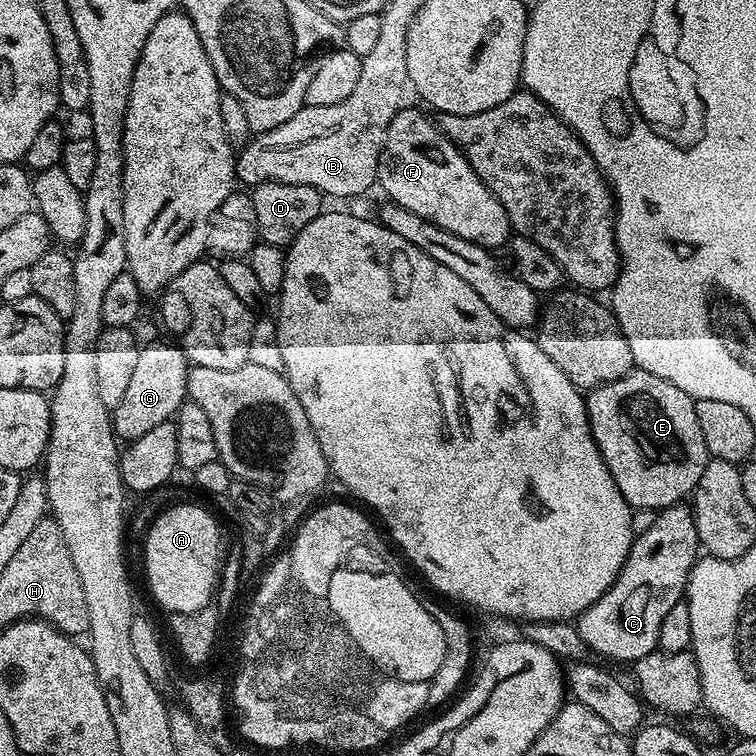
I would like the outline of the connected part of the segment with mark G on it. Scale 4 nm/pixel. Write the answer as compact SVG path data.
M145 343L141 347L122 402L118 402L118 406L111 409L112 428L121 441L131 442L142 438L142 434L154 430L154 426L172 420L186 402L190 361L179 344L168 343Z

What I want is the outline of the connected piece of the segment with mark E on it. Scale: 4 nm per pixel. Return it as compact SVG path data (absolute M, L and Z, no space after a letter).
M633 370L614 382L604 384L601 388L591 389L591 391L587 393L586 403L588 405L588 425L592 431L594 442L602 454L602 458L606 462L610 474L614 478L618 490L622 490L622 498L626 498L626 502L633 510L640 510L640 508L652 508L651 510L669 508L675 504L687 501L689 497L691 497L698 486L698 478L702 478L702 470L706 470L710 459L708 451L706 450L706 441L702 439L702 430L698 426L696 400L694 399L693 393L682 390L680 385L674 383L671 378L659 376L655 370Z

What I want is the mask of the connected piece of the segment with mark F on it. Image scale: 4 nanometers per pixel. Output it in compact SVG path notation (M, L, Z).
M401 107L394 114L390 126L386 130L384 145L380 151L380 170L378 173L379 187L384 187L384 192L389 201L404 208L408 212L418 214L424 220L437 224L442 230L450 230L450 234L458 234L458 238L466 238L466 242L474 242L489 250L497 250L509 243L514 229L502 202L494 198L494 194L474 174L470 162L460 153L459 148L445 132L440 130L439 123L427 116L427 111L419 112L416 108Z

